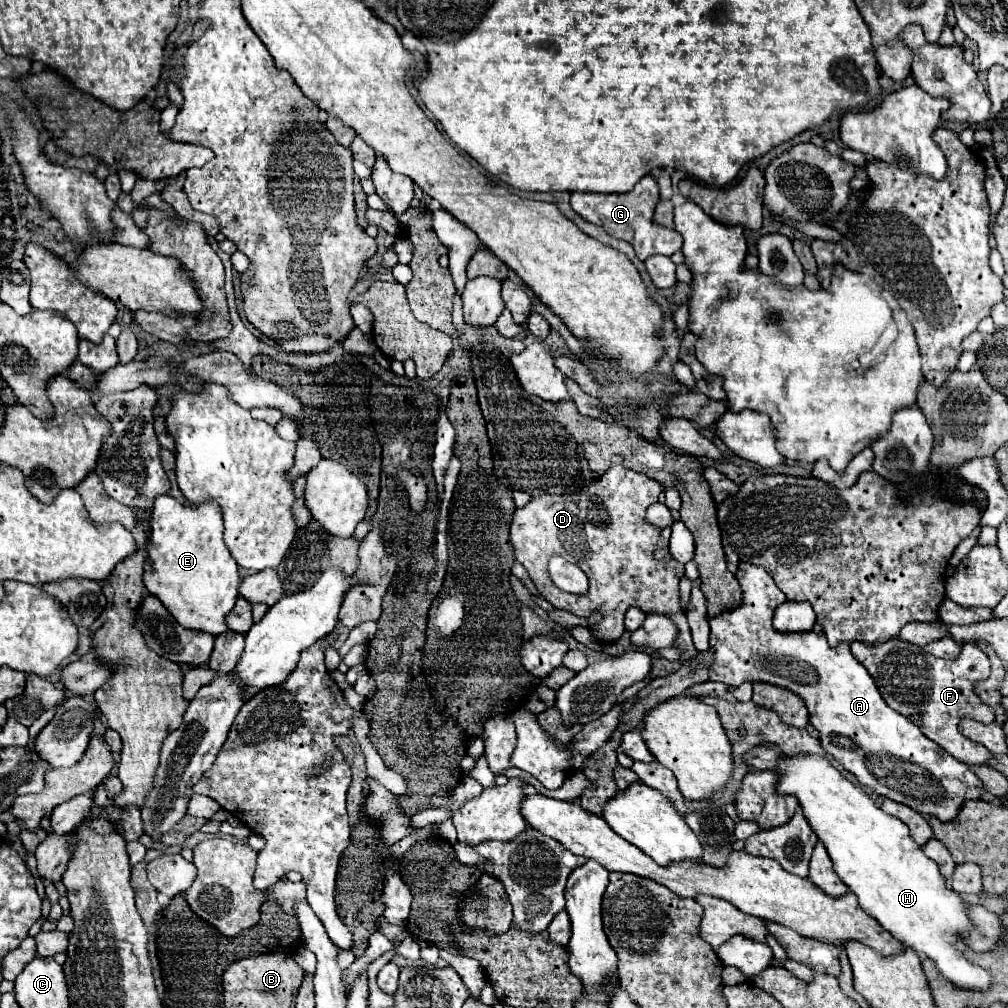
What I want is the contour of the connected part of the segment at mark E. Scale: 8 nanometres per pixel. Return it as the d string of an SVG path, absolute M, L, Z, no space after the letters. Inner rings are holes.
M170 494L156 498L150 516L148 556L144 560L144 586L170 610L170 614L180 626L210 632L212 636L218 636L228 630L224 624L224 616L232 610L240 586L238 564L228 552L222 534L222 510L214 500L202 504L180 504Z

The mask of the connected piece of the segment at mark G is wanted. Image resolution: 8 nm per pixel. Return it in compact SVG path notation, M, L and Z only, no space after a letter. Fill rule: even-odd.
M650 174L644 176L634 186L634 190L630 190L626 194L574 192L570 198L570 206L576 214L580 214L584 220L588 220L592 224L600 224L610 236L628 240L634 246L636 256L640 260L646 260L654 254L672 256L676 250L682 248L682 236L676 230L668 230L668 228L662 228L652 222L652 214L654 214L656 204L658 204L658 184Z

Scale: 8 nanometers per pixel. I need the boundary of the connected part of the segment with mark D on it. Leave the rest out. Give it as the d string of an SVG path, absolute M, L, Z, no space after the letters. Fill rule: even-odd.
M620 464L612 466L606 474L600 476L600 480L592 480L588 484L584 484L578 492L574 494L544 494L540 498L532 498L524 508L516 508L512 524L510 524L510 542L514 546L516 552L516 560L522 562L522 566L528 570L532 582L536 584L538 592L554 606L560 610L568 610L576 616L590 616L594 610L600 610L604 614L602 622L592 626L596 636L602 642L610 642L610 640L618 640L622 636L622 620L626 614L626 608L630 606L638 606L640 610L644 610L646 614L650 612L658 612L658 614L668 614L672 620L676 620L678 630L680 630L680 638L676 640L676 646L684 648L686 654L682 654L680 662L688 662L696 648L692 644L690 638L690 628L688 628L688 620L686 614L680 606L680 594L678 594L678 582L680 576L684 574L684 566L678 564L676 560L672 562L658 562L654 560L652 552L654 546L660 540L660 528L650 526L644 520L644 512L650 504L658 502L658 494L664 490L664 486L640 472L632 472ZM550 554L560 554L564 556L568 562L574 562L578 568L582 568L582 572L588 576L590 580L590 588L586 594L568 594L560 592L548 576L548 558Z

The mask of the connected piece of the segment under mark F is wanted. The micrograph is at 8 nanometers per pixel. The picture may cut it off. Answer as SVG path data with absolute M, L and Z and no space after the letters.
M892 638L880 646L854 642L850 650L852 656L866 666L890 708L916 722L930 740L940 744L948 754L952 754L966 766L990 766L994 754L978 742L972 742L970 738L960 734L958 728L960 720L964 718L982 724L994 722L994 712L984 706L974 692L974 682L986 680L990 676L990 660L976 644L962 644L960 656L952 660L930 656L922 648L898 638Z

